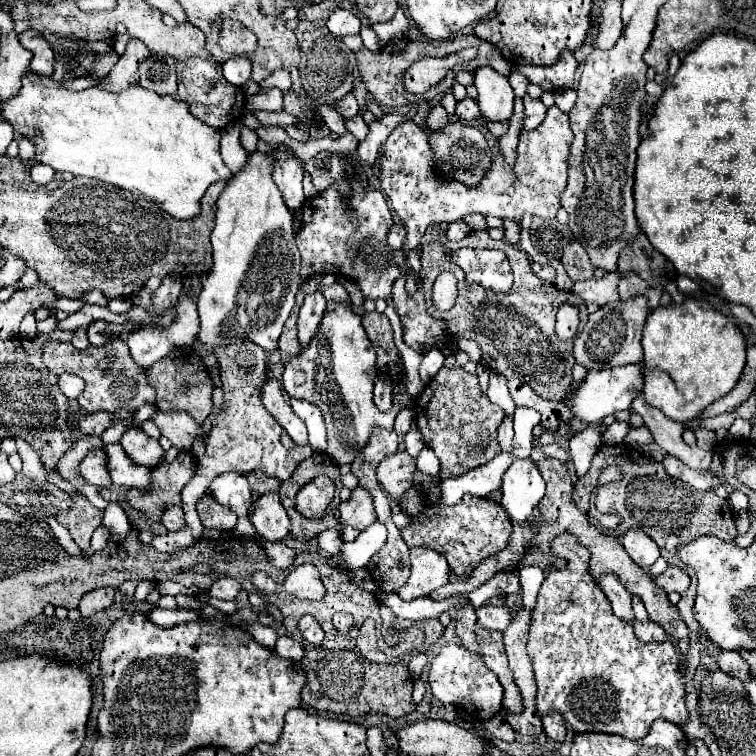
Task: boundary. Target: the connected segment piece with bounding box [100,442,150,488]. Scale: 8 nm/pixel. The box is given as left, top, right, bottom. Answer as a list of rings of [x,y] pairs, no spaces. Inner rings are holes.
[[[102,444],[106,454],[106,468],[112,478],[112,484],[128,486],[128,488],[144,488],[150,484],[150,468],[132,464],[128,454],[120,448],[120,444]]]

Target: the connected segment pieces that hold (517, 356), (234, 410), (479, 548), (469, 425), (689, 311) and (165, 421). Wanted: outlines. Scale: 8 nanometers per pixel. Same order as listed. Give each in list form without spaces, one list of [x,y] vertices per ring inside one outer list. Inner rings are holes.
[[[486,230],[472,232],[460,242],[450,242],[446,238],[430,240],[422,246],[422,286],[428,294],[428,288],[432,288],[436,276],[444,270],[450,270],[458,278],[458,304],[452,306],[452,310],[442,310],[438,318],[444,318],[446,322],[452,322],[452,332],[458,338],[472,338],[478,342],[482,350],[482,360],[496,372],[504,374],[508,380],[518,376],[522,382],[526,382],[540,398],[544,400],[556,400],[560,402],[568,388],[572,388],[572,342],[560,342],[554,334],[554,316],[560,304],[568,300],[572,292],[562,292],[554,284],[542,282],[532,270],[526,254],[518,250],[516,246],[508,244],[506,240],[492,240]],[[464,248],[500,248],[510,260],[512,274],[514,274],[514,286],[508,296],[494,294],[490,290],[484,290],[480,284],[464,284],[464,272],[460,266],[452,264],[450,254]]]
[[[240,342],[240,344],[230,344],[226,348],[216,348],[214,354],[222,368],[220,382],[224,392],[224,410],[220,408],[220,412],[214,418],[214,426],[204,440],[206,452],[198,460],[196,476],[182,490],[182,512],[184,512],[186,528],[182,528],[180,532],[168,532],[160,538],[154,536],[152,546],[158,552],[170,554],[184,546],[192,546],[202,538],[204,526],[200,522],[196,502],[206,493],[208,484],[216,476],[224,472],[250,474],[254,470],[262,470],[266,476],[278,478],[280,482],[284,482],[294,474],[298,464],[312,454],[310,446],[294,444],[292,438],[284,432],[284,428],[276,424],[274,416],[264,408],[264,404],[260,404],[260,386],[266,382],[268,354],[258,344],[252,344],[252,342]]]
[[[466,494],[455,505],[446,508],[432,520],[414,522],[402,530],[402,538],[408,544],[408,548],[422,546],[432,548],[446,556],[450,570],[456,576],[468,576],[472,572],[472,566],[476,566],[482,558],[492,556],[496,550],[502,550],[508,544],[508,536],[512,534],[512,522],[506,516],[504,510],[494,510],[492,500],[470,496]]]
[[[444,366],[436,374],[436,378],[422,390],[416,398],[416,424],[424,434],[424,442],[440,460],[440,478],[458,478],[472,468],[488,462],[492,456],[498,454],[500,444],[488,444],[486,452],[474,454],[470,448],[478,444],[484,430],[496,432],[498,424],[502,422],[502,408],[492,404],[486,394],[480,392],[478,376],[466,372],[460,366]]]
[[[688,298],[680,305],[658,306],[644,324],[642,392],[648,404],[662,410],[676,422],[696,418],[702,408],[728,394],[746,364],[742,332],[730,322],[728,316],[714,309],[706,301]],[[668,372],[672,372],[672,376]]]
[[[156,412],[150,420],[154,420],[162,436],[170,438],[178,450],[190,450],[196,434],[202,432],[202,426],[196,424],[188,412]]]

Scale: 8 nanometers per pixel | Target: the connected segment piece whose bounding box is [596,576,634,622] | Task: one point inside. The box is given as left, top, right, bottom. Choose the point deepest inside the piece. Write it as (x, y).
(619, 597)

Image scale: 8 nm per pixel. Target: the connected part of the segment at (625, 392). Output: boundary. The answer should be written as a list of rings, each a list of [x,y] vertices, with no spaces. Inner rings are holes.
[[[632,364],[632,366],[622,366],[622,368],[612,368],[612,370],[598,370],[598,372],[588,372],[586,378],[572,388],[566,398],[562,400],[568,404],[568,410],[572,412],[574,418],[580,422],[590,420],[590,424],[600,422],[602,418],[616,414],[620,410],[628,410],[632,404],[632,398],[642,390],[642,366]]]

